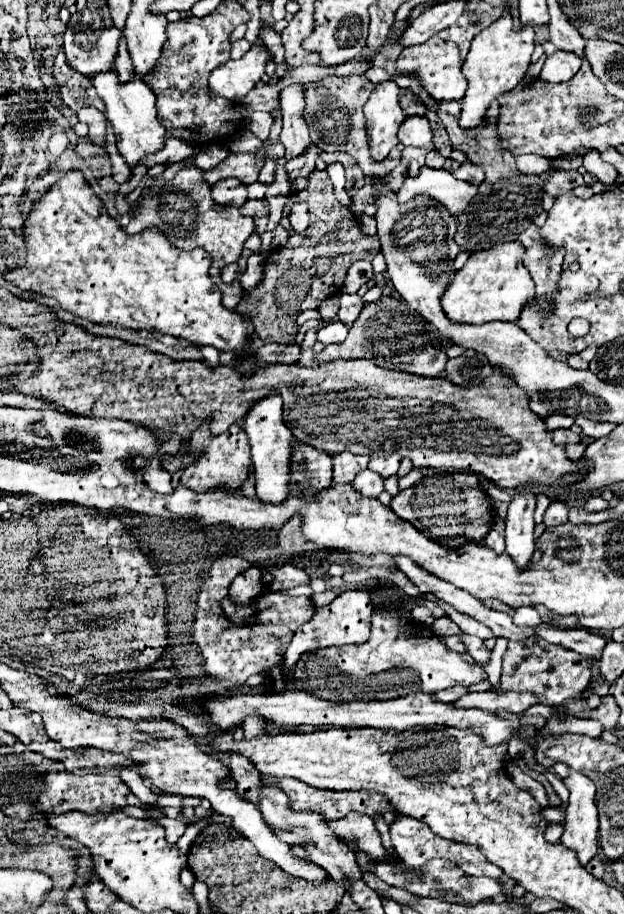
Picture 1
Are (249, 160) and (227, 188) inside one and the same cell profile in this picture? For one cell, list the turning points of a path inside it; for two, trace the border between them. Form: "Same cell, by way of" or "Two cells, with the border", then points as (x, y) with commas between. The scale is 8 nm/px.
Two cells, with the border (211, 186), (215, 185), (218, 181), (221, 181), (222, 179), (228, 177), (236, 177), (236, 179), (239, 179), (245, 186), (247, 186)

